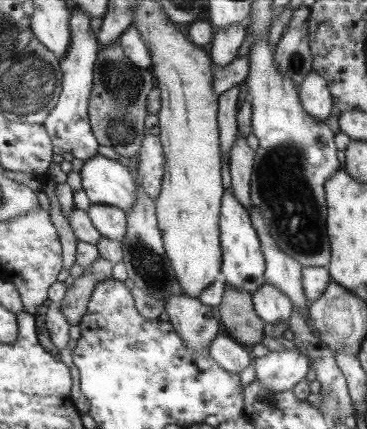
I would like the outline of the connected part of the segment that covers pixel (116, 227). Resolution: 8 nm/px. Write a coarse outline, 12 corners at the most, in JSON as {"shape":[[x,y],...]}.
{"shape":[[91,204],[87,215],[101,237],[123,244],[128,216]]}

